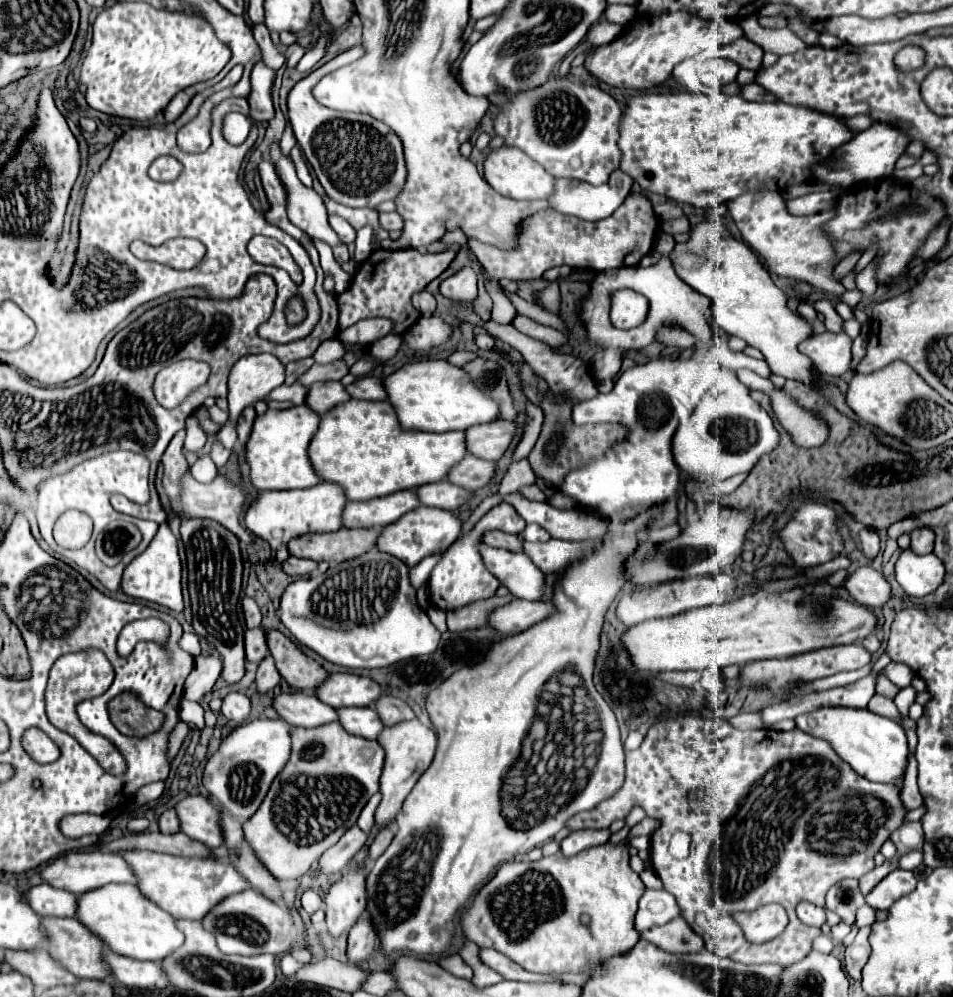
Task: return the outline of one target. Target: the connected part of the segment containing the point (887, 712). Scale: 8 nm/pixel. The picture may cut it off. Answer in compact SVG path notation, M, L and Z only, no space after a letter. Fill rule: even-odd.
M875 694L867 706L869 710L882 716L886 716L899 723L901 714L894 701L880 694Z

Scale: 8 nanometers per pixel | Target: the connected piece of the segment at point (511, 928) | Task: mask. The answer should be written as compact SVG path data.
M645 818L631 828L626 844L611 846L609 842L597 848L583 850L577 856L563 858L563 854L547 856L537 862L505 862L497 874L477 892L469 912L461 918L463 930L471 942L479 948L493 948L529 972L539 974L563 974L563 972L587 972L613 956L629 952L639 934L635 930L635 912L645 884L629 865L630 840L637 834L653 834L659 822Z

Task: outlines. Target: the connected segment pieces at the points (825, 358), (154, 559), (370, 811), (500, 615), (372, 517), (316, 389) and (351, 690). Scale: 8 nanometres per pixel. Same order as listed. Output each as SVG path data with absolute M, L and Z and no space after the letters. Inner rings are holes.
M823 332L823 334L813 334L805 342L801 342L799 350L813 360L821 376L839 378L847 370L851 370L853 362L851 346L853 340L847 334Z
M167 524L159 526L159 532L147 546L143 554L139 554L123 572L121 590L133 598L149 600L161 606L167 606L173 612L183 612L183 596L181 596L181 558L177 536L171 532Z
M377 792L377 794L365 804L365 808L361 810L361 816L359 816L359 820L357 820L357 826L359 826L363 832L369 832L369 830L371 830L371 826L373 826L373 814L375 814L375 808L377 808L379 802L381 802L381 794Z
M513 600L501 608L497 608L489 616L489 624L503 634L519 634L531 628L537 622L553 616L557 608L551 602L529 602L529 600Z
M401 490L367 502L349 502L343 512L343 524L345 528L385 528L417 506L419 498L413 490Z
M317 382L311 386L307 404L317 414L325 414L325 410L331 410L333 406L339 406L341 402L347 402L349 392L341 382Z
M329 674L327 682L321 684L321 690L315 696L333 706L371 706L381 696L381 686L365 676L355 674Z

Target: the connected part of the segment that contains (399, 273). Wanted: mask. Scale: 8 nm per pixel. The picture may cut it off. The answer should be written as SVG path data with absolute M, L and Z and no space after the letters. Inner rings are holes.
M447 248L437 254L421 254L419 250L373 250L371 256L361 262L357 274L353 276L351 286L337 296L339 304L339 328L347 328L361 318L373 318L383 316L391 318L395 322L395 334L403 334L409 330L409 326L415 324L415 320L421 316L411 306L411 296L419 290L423 290L433 278L437 278L457 256L457 248Z

